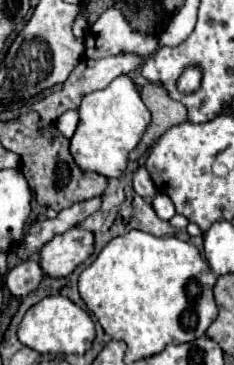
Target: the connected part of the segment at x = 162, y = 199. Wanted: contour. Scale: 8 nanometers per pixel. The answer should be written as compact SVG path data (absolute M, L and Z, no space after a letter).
M156 194L152 200L152 208L158 214L158 218L162 218L162 220L170 220L176 214L174 204L166 194Z

